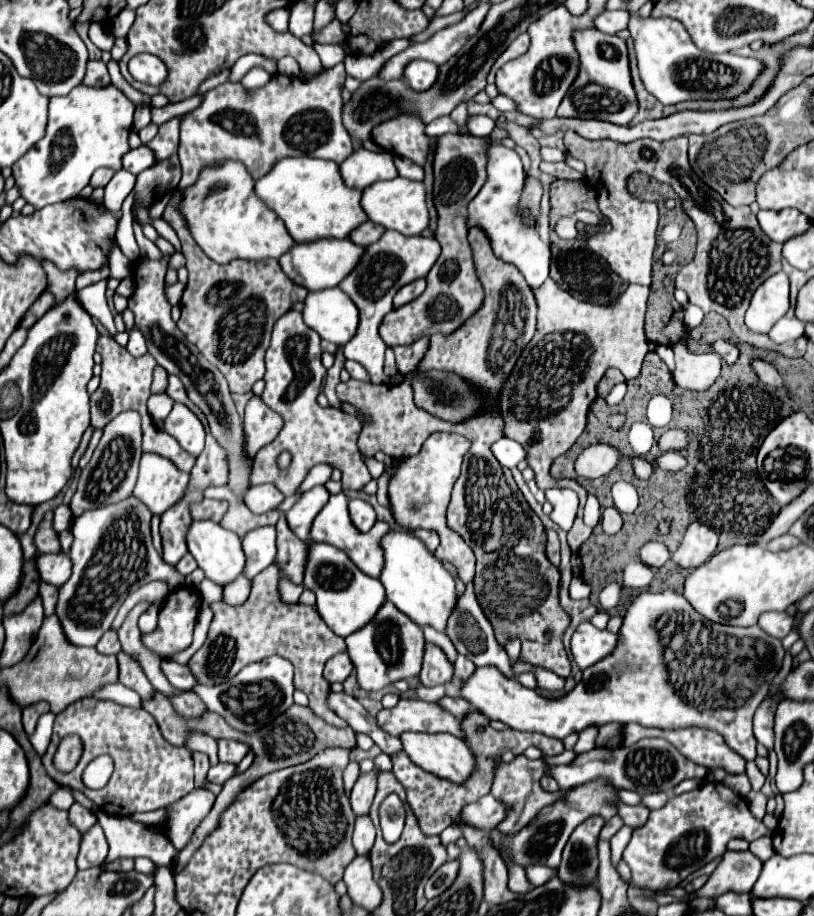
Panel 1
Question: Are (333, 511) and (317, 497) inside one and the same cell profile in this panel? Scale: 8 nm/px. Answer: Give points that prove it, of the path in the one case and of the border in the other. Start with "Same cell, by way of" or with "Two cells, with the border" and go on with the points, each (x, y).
Two cells, with the border (310, 541), (309, 533), (312, 522), (320, 513), (320, 510), (328, 503), (331, 495)

